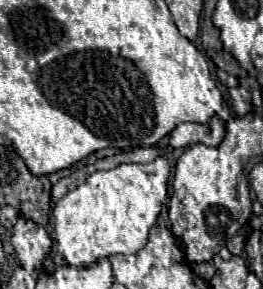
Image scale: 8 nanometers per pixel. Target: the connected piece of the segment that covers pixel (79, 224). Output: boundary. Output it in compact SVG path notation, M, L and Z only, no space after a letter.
M157 158L149 164L121 164L113 170L103 170L91 174L85 184L67 192L53 208L54 233L57 250L63 254L71 266L89 266L99 258L113 254L135 254L147 244L149 230L155 226L161 206L167 198L167 180L169 180L169 162Z

